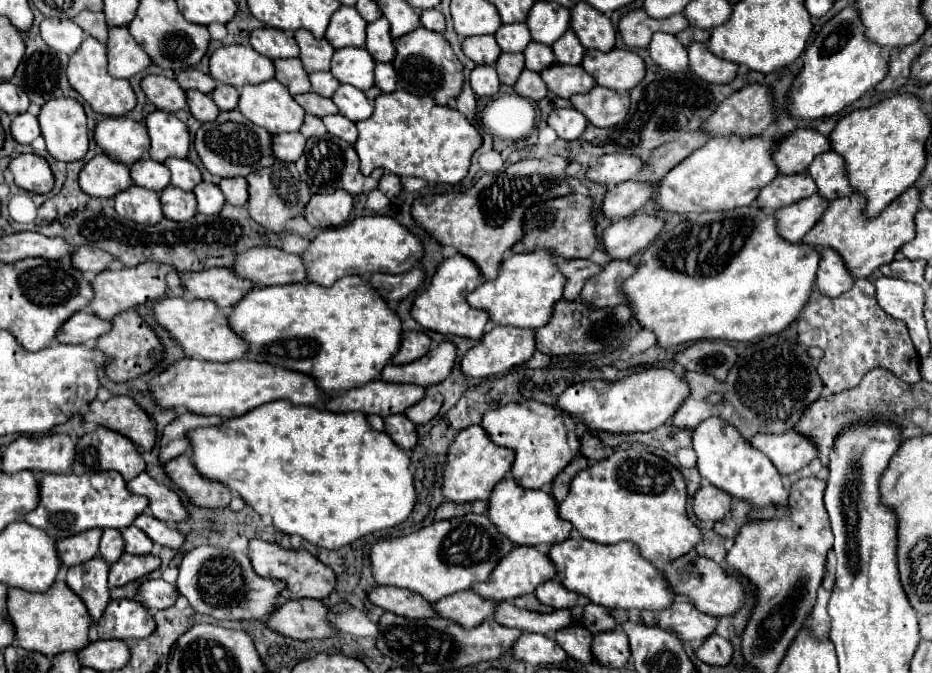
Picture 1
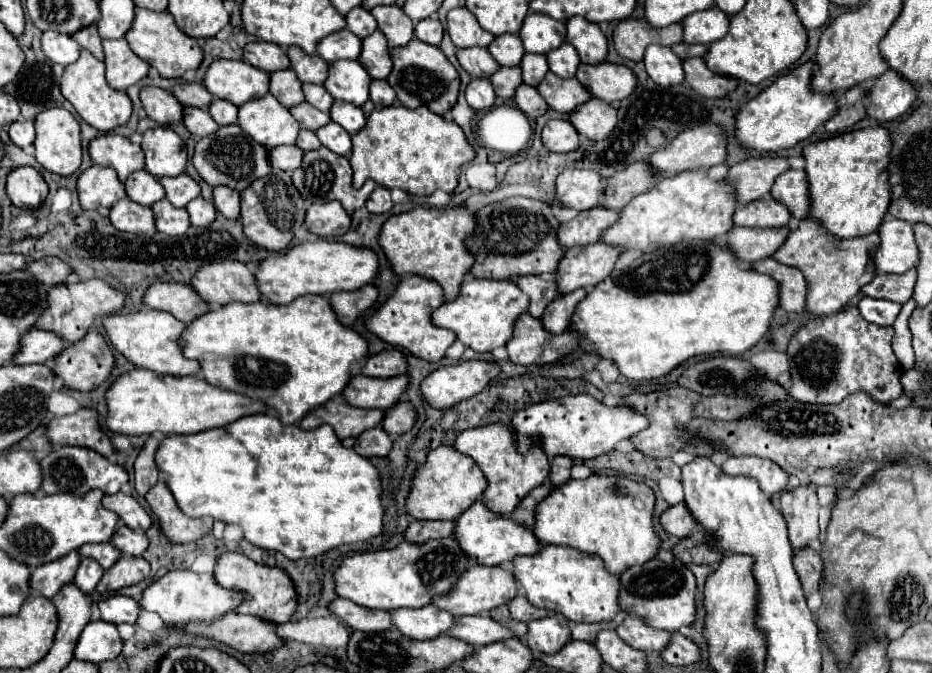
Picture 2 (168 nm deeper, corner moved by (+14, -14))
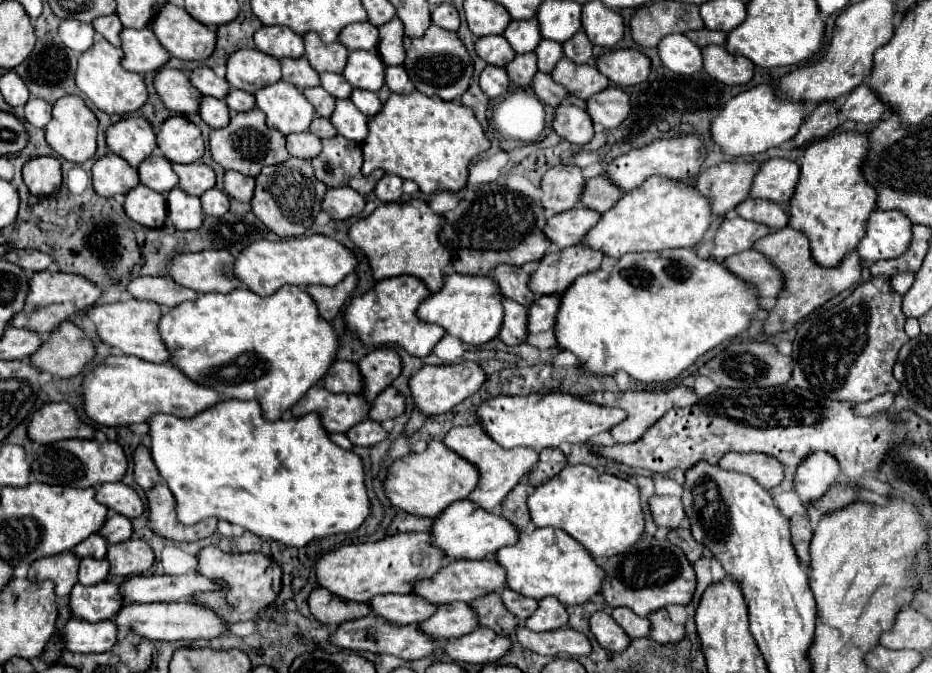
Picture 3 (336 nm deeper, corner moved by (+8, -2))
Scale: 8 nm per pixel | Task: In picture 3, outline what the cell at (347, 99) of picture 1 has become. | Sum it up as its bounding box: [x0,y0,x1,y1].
[350,89,382,117]

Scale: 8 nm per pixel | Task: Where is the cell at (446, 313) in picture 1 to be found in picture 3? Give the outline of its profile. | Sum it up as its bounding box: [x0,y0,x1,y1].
[344,275,446,357]

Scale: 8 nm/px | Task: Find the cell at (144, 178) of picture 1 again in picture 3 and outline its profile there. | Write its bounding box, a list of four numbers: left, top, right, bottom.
[138,153,178,193]

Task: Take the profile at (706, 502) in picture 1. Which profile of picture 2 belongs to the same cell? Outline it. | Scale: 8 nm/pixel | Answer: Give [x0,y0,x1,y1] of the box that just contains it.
[660,503,696,539]

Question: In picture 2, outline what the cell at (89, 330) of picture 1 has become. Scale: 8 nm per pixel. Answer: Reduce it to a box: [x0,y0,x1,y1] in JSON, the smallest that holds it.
[14,329,66,365]

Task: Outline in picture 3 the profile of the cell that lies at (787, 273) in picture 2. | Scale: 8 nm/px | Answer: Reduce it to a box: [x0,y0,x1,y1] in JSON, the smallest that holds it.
[724,249,784,297]

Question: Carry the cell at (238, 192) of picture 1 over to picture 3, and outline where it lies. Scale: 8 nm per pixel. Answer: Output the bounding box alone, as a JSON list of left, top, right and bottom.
[224,171,254,203]

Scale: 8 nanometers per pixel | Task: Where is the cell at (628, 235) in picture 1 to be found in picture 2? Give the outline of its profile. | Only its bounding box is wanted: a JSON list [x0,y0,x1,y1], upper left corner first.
[556,243,618,295]

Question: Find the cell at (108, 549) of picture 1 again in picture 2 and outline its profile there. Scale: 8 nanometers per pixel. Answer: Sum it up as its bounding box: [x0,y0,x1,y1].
[74,559,104,595]

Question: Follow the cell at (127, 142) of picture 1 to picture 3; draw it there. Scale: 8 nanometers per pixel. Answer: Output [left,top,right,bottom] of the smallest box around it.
[106,115,156,167]

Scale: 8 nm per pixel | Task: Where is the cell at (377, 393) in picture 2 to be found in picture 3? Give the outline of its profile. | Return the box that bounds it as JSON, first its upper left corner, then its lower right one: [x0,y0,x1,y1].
[324,359,364,393]

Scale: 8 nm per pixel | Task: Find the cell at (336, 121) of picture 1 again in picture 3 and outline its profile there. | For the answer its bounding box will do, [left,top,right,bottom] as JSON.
[330,101,366,141]

